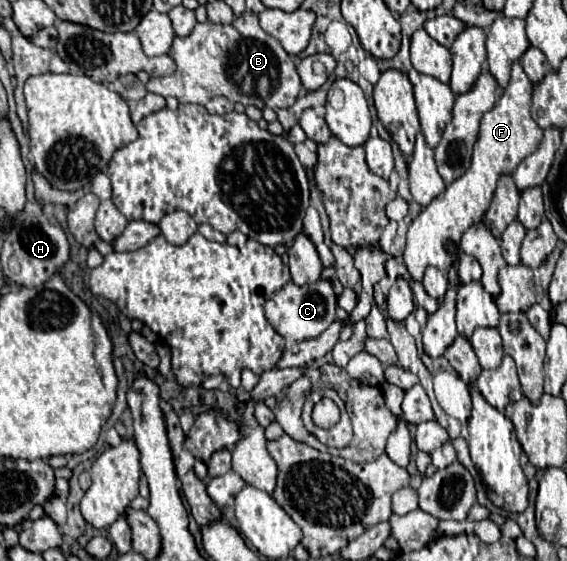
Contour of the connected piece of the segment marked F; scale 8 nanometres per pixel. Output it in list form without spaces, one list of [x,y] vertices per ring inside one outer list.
[[[515,61],[511,69],[509,85],[503,89],[493,109],[487,111],[481,119],[481,131],[475,143],[471,167],[467,169],[465,175],[455,179],[441,195],[437,195],[413,219],[407,231],[407,247],[403,253],[403,263],[413,279],[421,281],[427,265],[433,265],[437,269],[447,269],[453,263],[453,255],[447,253],[445,243],[447,241],[459,243],[463,231],[473,223],[481,221],[481,217],[485,215],[493,199],[499,173],[513,173],[519,161],[523,161],[527,155],[531,155],[537,149],[543,137],[543,129],[531,117],[531,91],[533,91],[533,83],[525,75],[521,63]]]

